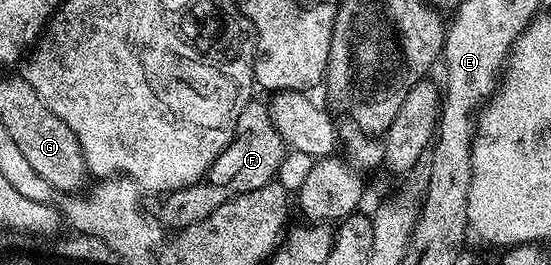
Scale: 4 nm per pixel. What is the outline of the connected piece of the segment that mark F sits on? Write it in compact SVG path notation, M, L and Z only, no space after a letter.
M251 100L243 108L243 112L239 112L237 133L234 134L229 147L213 164L211 171L213 182L209 182L210 180L193 182L189 186L169 191L160 199L161 222L165 226L170 226L173 232L187 229L191 224L211 216L215 208L236 198L237 195L246 194L255 188L263 188L263 184L276 179L277 169L285 159L287 147L273 127L273 121L269 118L268 105L264 101L262 103L257 101Z

